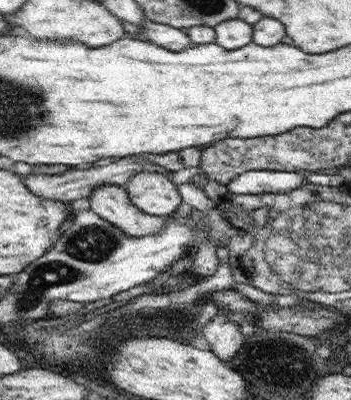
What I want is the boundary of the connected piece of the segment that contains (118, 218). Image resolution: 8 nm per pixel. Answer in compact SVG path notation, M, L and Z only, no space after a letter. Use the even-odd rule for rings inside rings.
M123 185L97 186L88 199L95 214L135 238L161 234L170 220L169 216L155 216L139 210L131 203L127 189Z

